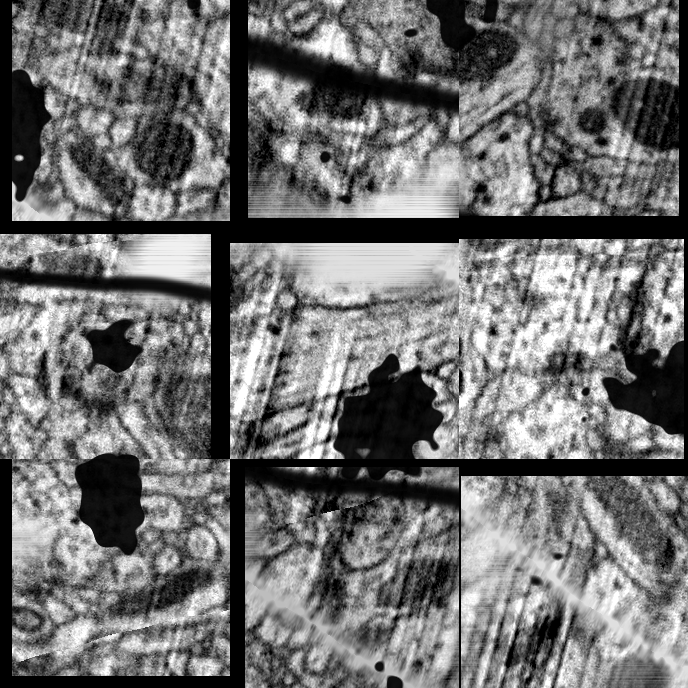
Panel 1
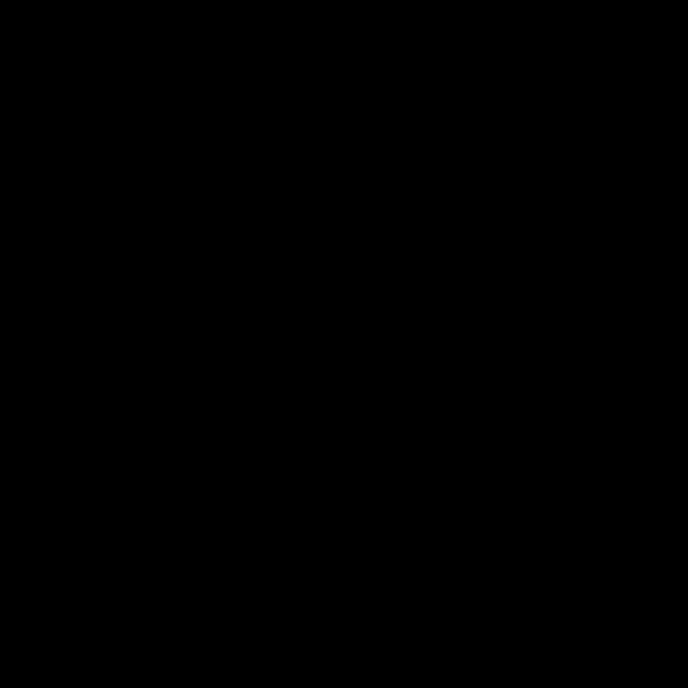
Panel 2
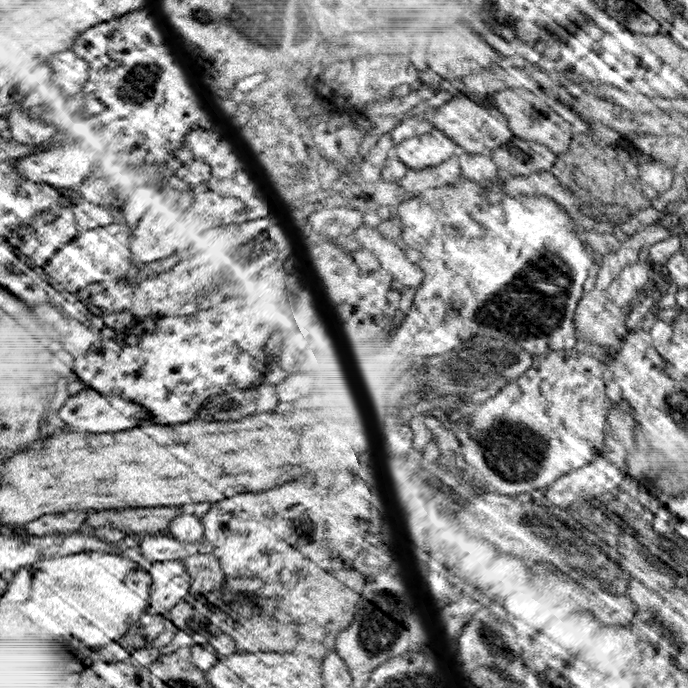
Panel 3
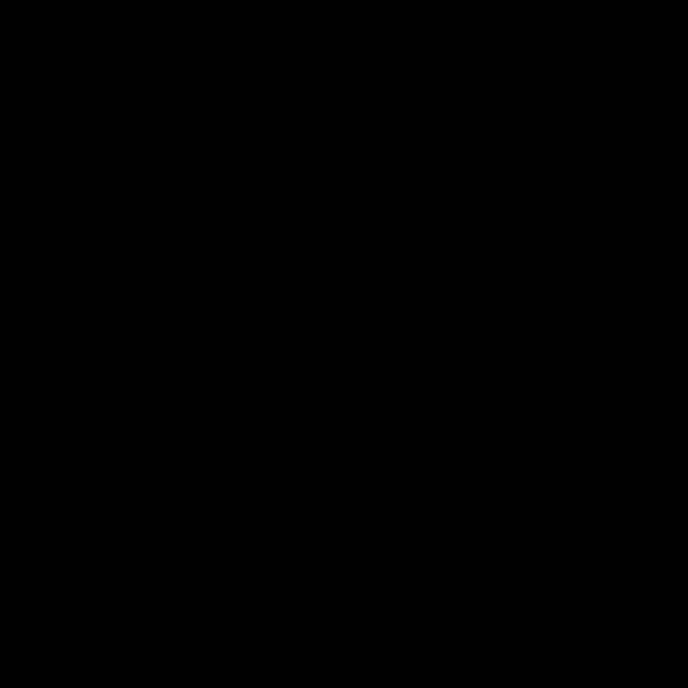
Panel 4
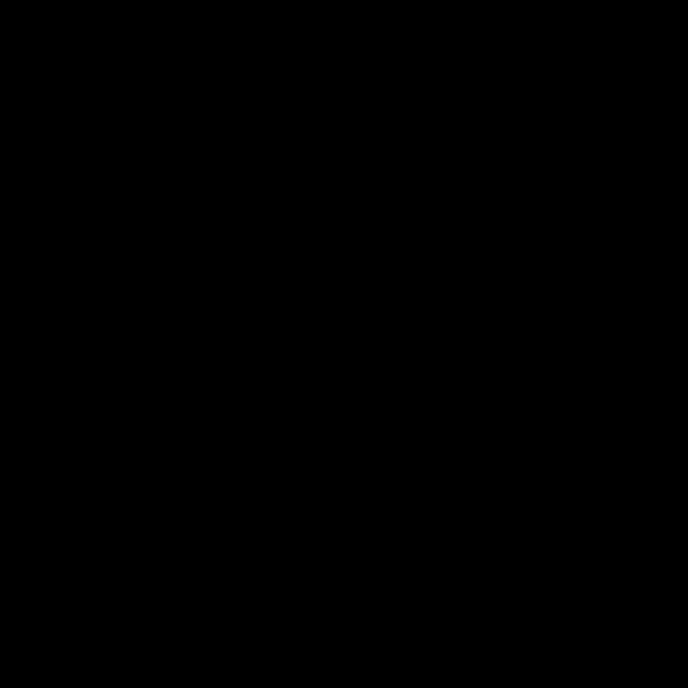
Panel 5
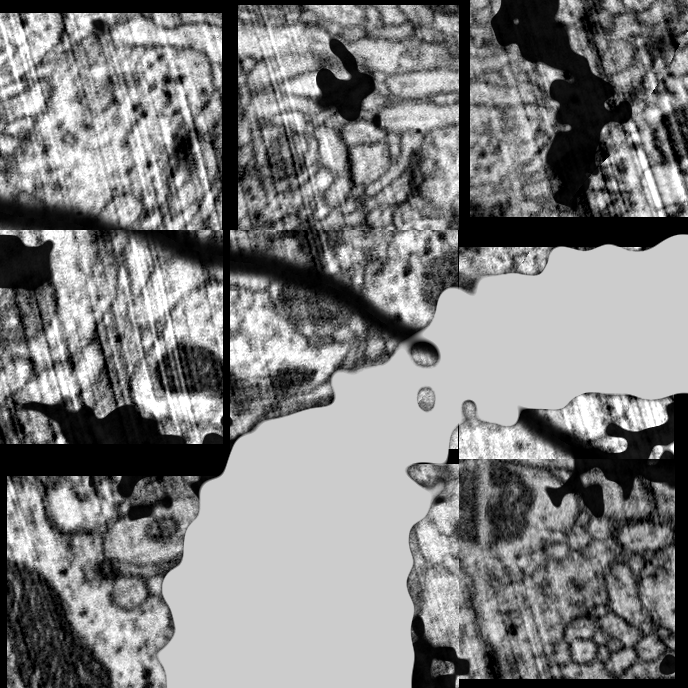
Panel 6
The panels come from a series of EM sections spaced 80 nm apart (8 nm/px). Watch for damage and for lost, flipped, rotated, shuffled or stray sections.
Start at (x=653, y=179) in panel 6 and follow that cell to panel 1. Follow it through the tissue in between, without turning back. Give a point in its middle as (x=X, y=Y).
(x=491, y=175)

